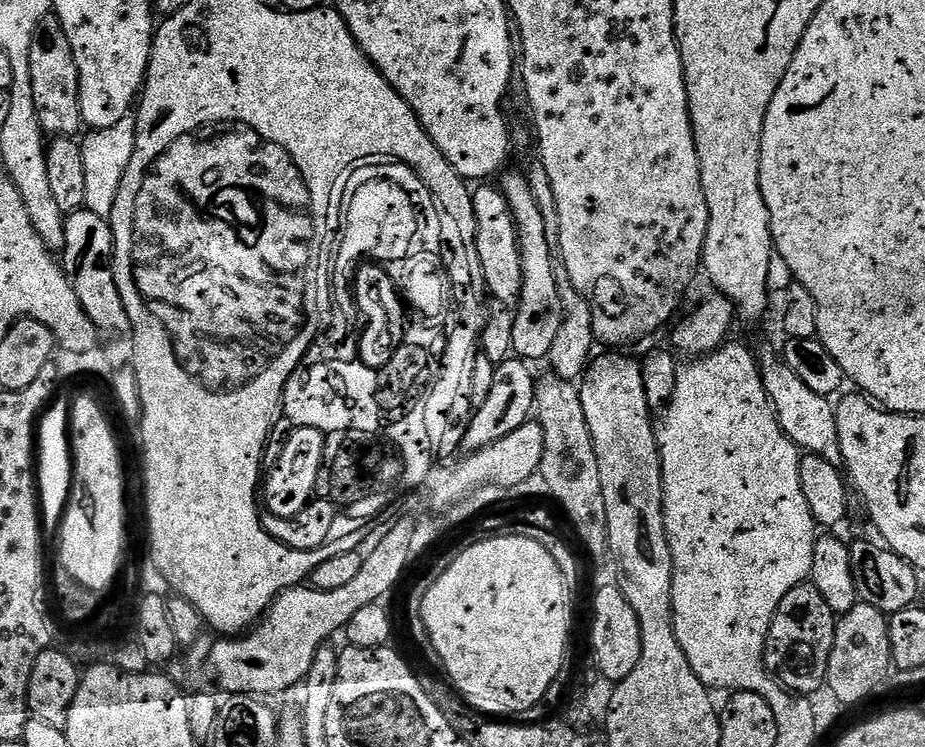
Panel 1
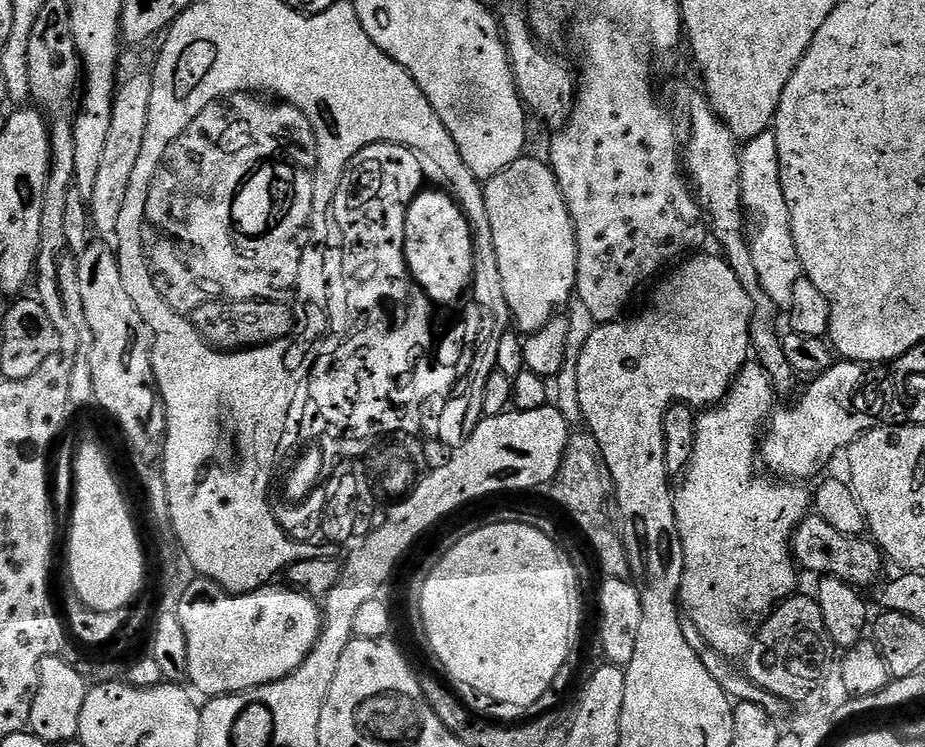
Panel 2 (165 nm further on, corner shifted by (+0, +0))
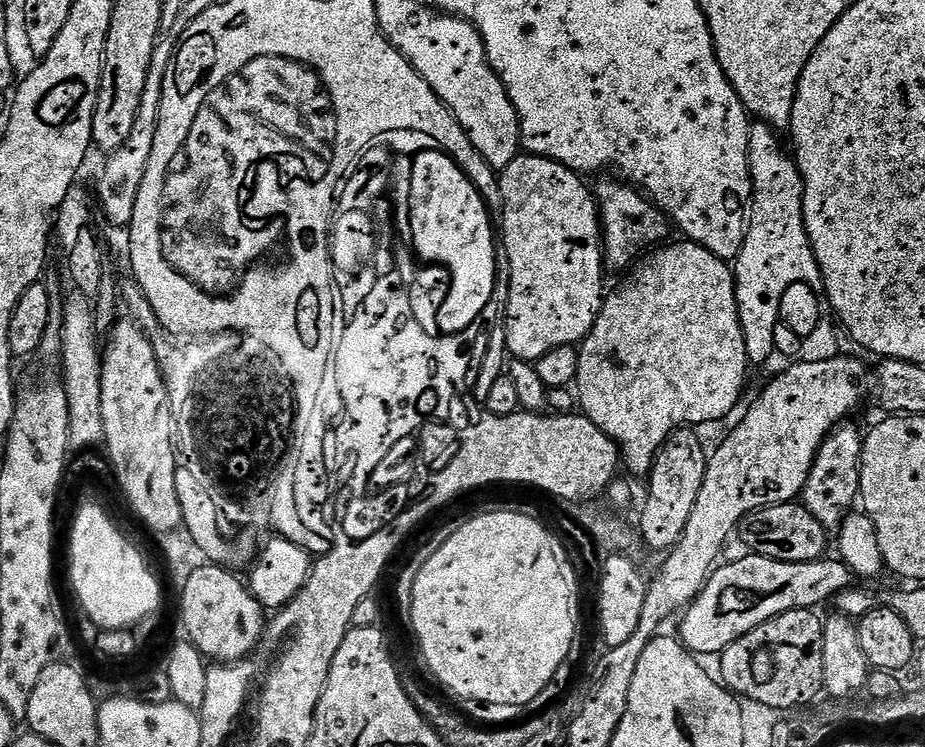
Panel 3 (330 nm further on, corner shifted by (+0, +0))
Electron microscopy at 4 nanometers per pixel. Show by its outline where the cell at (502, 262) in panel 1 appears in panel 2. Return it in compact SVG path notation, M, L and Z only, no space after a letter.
M525 154L484 184L504 303L516 319L515 327L524 334L542 330L564 310L576 290L574 222L551 164L540 160Z

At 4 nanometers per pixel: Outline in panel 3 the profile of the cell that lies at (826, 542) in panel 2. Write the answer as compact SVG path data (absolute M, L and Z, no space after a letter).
M793 502L791 504L775 504L769 508L757 508L755 512L751 512L749 516L745 516L742 525L742 533L744 532L744 544L749 553L765 556L766 558L774 558L778 562L802 562L809 564L815 560L821 559L825 555L824 552L830 548L830 532L824 528L818 518L814 518L814 514L810 514L810 510L804 508L803 503Z

